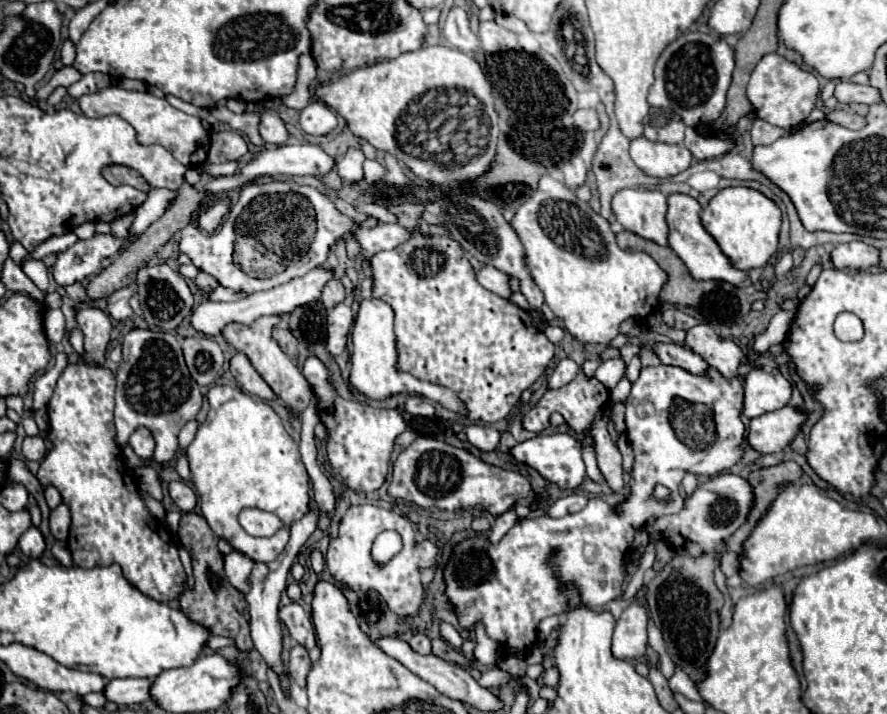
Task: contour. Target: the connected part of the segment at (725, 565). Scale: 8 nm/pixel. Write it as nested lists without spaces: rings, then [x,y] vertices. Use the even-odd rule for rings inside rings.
[[[725,553],[721,557],[721,569],[727,577],[739,573],[739,555],[737,553]]]

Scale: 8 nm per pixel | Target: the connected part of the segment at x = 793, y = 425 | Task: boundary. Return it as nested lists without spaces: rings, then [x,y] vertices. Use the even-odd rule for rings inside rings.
[[[785,405],[779,411],[751,419],[747,439],[761,453],[777,453],[797,437],[807,419],[809,411],[805,407],[797,409],[793,405]]]

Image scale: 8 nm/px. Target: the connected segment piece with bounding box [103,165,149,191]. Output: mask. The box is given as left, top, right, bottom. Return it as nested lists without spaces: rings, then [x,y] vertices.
[[[113,165],[113,167],[107,167],[107,169],[103,171],[103,175],[105,175],[105,179],[107,179],[109,183],[113,183],[113,185],[133,185],[133,187],[137,187],[137,189],[149,191],[149,185],[147,185],[147,183],[143,181],[143,177],[141,177],[137,171],[133,171],[133,169]]]

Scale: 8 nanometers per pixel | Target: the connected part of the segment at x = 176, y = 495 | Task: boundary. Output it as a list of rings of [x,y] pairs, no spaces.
[[[171,481],[169,483],[169,495],[171,499],[175,501],[175,505],[181,509],[181,511],[193,511],[195,505],[197,505],[197,495],[193,493],[191,487],[187,487],[187,483],[183,481]]]

